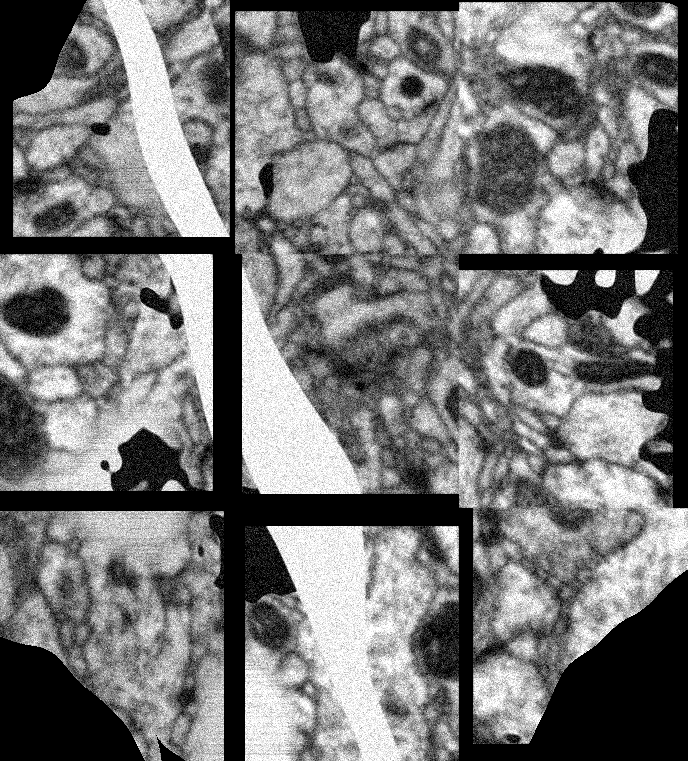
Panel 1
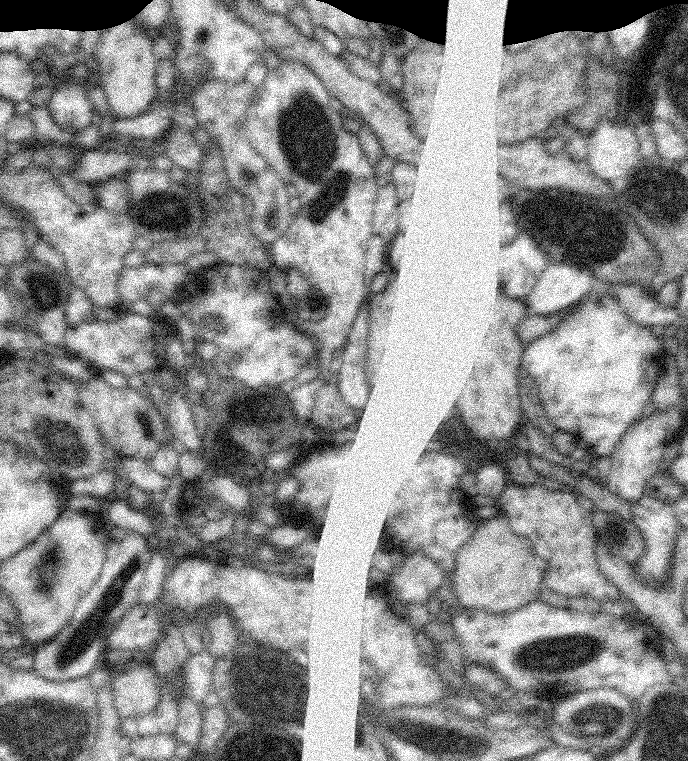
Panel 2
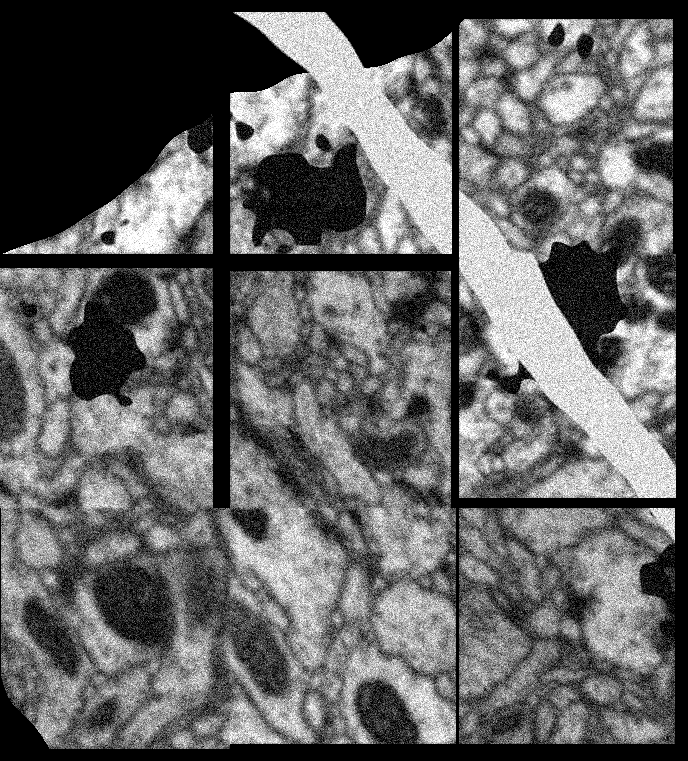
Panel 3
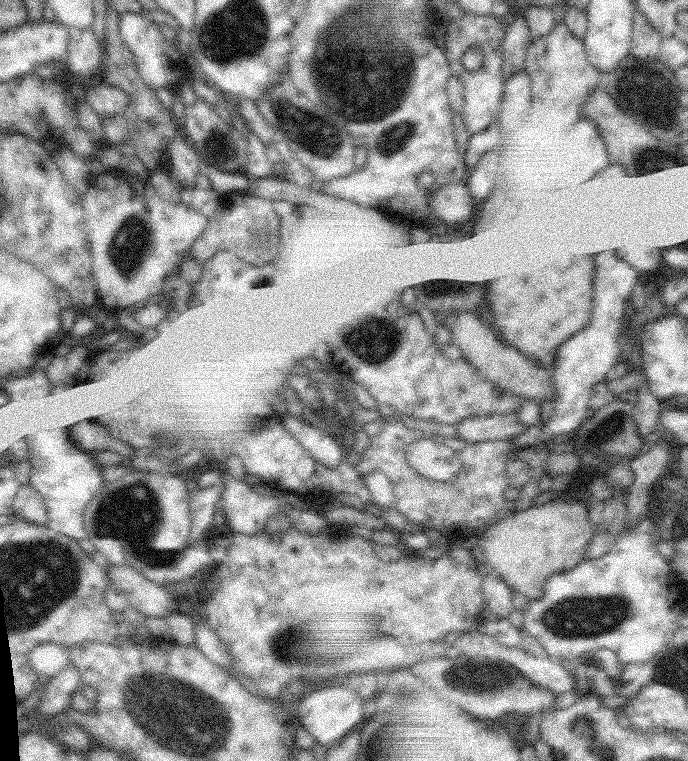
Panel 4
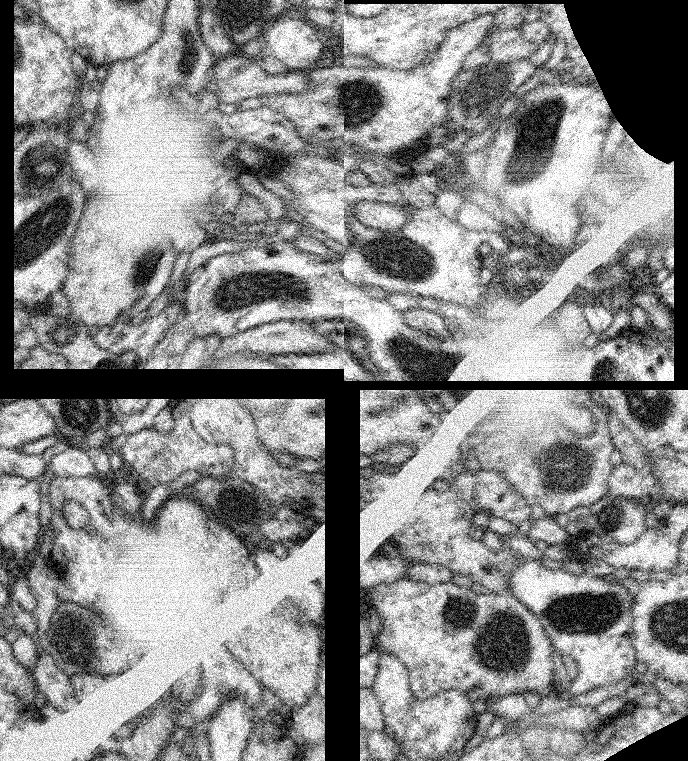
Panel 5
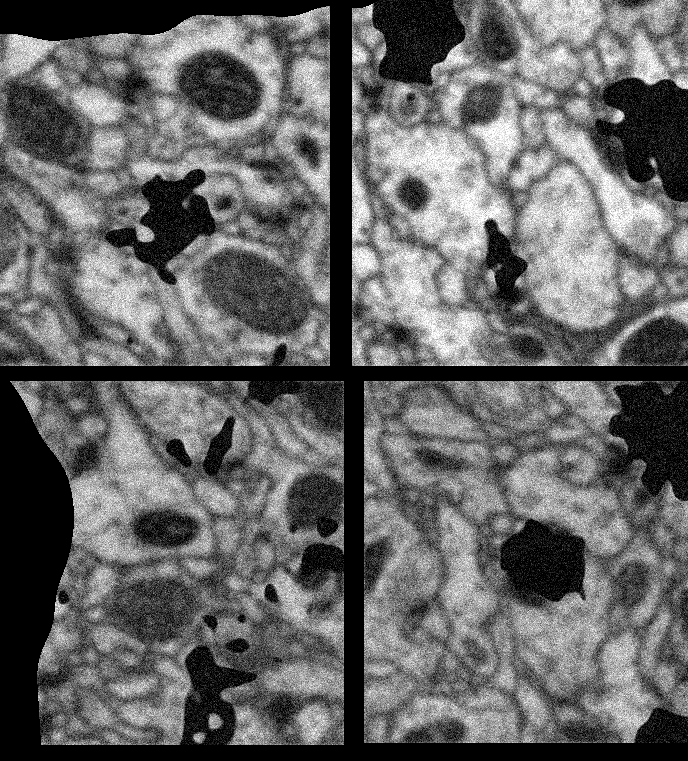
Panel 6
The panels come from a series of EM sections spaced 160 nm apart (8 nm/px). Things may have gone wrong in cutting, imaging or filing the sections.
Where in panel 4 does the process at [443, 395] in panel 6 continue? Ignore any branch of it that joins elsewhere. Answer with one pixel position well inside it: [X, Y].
[498, 428]

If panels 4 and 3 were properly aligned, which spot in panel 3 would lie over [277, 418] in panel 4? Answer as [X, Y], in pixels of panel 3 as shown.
[293, 384]

